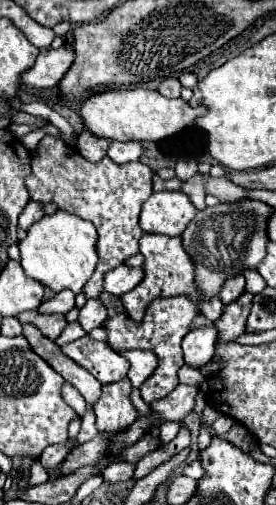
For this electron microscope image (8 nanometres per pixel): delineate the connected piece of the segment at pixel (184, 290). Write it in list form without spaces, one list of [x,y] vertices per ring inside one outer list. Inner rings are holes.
[[[143,234],[143,238],[139,240],[141,246],[141,254],[145,256],[143,262],[143,272],[145,278],[127,294],[121,296],[121,302],[129,314],[131,320],[141,322],[145,316],[145,308],[151,304],[153,298],[171,298],[171,296],[187,296],[193,302],[207,302],[207,304],[199,304],[197,310],[199,314],[207,316],[211,322],[217,322],[223,314],[223,304],[219,300],[219,296],[213,298],[205,298],[197,284],[195,284],[195,264],[189,258],[189,254],[183,250],[181,246],[181,238],[169,238],[169,236],[157,236],[157,234]]]

